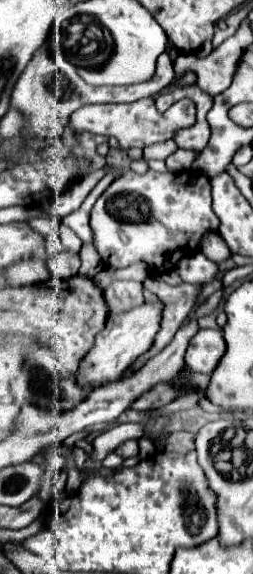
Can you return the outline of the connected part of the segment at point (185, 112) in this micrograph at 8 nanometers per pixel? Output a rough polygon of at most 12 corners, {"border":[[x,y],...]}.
{"border":[[154,99],[86,105],[78,131],[116,137],[120,149],[174,139],[194,125],[190,99],[158,113]]}

